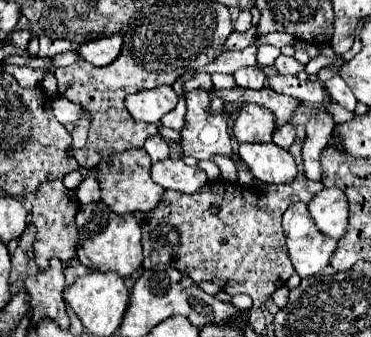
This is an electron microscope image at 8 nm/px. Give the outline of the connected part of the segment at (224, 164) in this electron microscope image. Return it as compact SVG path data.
M214 156L212 162L218 164L218 168L222 170L222 180L228 180L232 184L238 184L238 170L236 170L236 164L228 158L222 158L222 156Z

